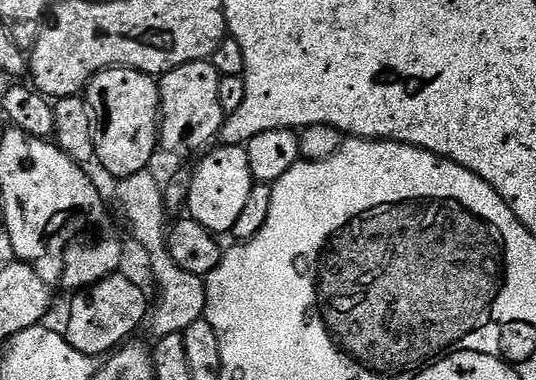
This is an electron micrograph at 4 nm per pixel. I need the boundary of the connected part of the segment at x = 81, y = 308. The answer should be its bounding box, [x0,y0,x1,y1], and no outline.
[63,274,151,359]

